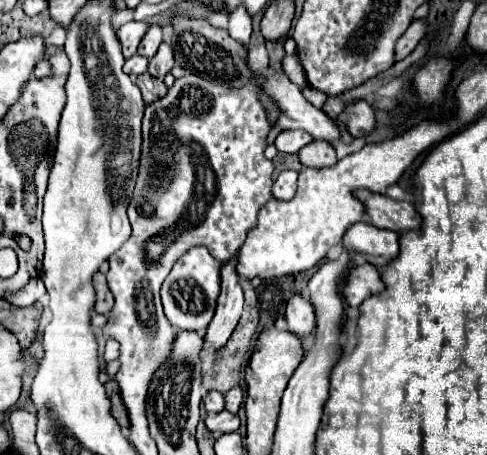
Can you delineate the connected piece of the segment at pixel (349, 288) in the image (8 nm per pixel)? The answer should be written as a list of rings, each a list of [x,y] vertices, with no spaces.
[[[362,263],[348,271],[342,297],[348,307],[358,307],[364,299],[380,291],[384,291],[384,283],[380,281],[380,271],[370,263]]]

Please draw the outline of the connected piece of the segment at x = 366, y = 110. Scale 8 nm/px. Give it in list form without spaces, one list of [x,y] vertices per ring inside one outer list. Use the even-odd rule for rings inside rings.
[[[358,99],[356,103],[350,103],[344,111],[348,115],[346,127],[352,137],[364,137],[366,133],[370,133],[374,129],[374,125],[376,125],[374,111],[366,101]]]

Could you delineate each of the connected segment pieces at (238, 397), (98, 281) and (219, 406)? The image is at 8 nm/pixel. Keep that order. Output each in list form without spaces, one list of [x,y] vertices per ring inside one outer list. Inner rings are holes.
[[[232,387],[232,389],[226,393],[226,409],[228,409],[230,413],[238,413],[240,403],[242,403],[242,389],[240,389],[240,387]]]
[[[96,273],[92,277],[92,285],[94,285],[94,291],[96,291],[96,303],[94,303],[94,311],[96,313],[108,313],[112,303],[114,303],[114,297],[108,289],[108,283],[106,283],[106,275],[102,273]]]
[[[210,391],[204,399],[204,407],[208,413],[220,413],[224,409],[224,395],[218,391]]]

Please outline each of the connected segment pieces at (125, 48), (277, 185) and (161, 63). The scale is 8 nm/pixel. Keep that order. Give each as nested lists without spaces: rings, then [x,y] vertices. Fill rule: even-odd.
[[[130,21],[130,23],[126,23],[118,29],[118,39],[122,43],[122,53],[124,53],[126,59],[136,53],[146,31],[148,31],[148,25],[140,23],[140,21]]]
[[[282,171],[272,185],[272,197],[280,201],[292,199],[296,193],[296,181],[298,181],[298,171]]]
[[[162,43],[158,53],[150,59],[150,67],[148,67],[148,73],[152,73],[152,77],[160,77],[164,79],[166,73],[170,73],[170,69],[174,67],[174,53],[172,53],[172,47]]]

